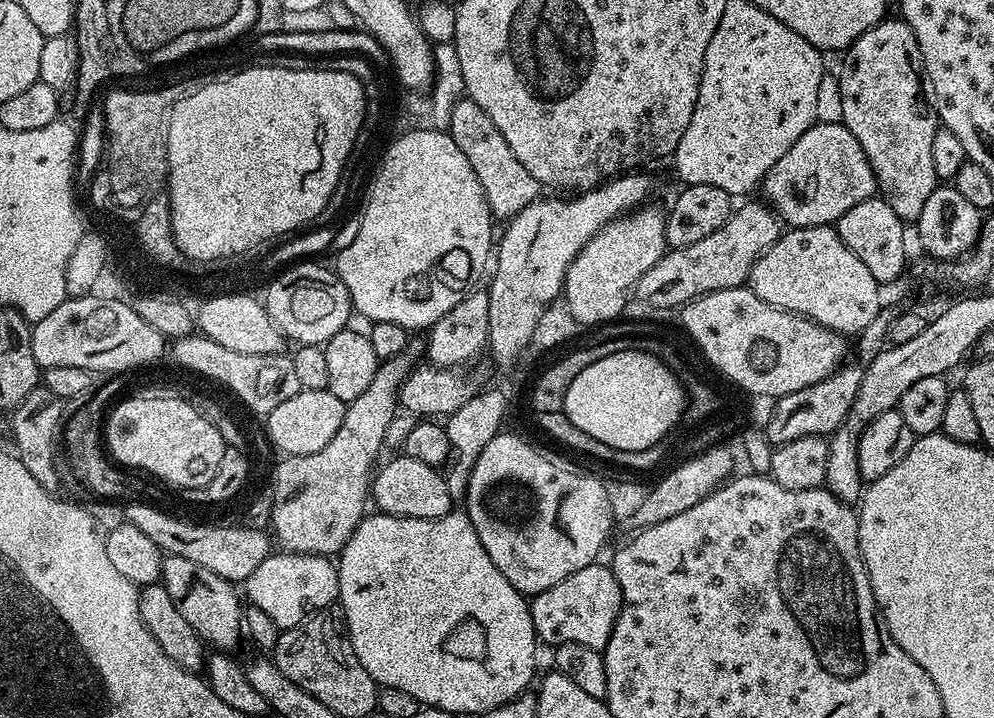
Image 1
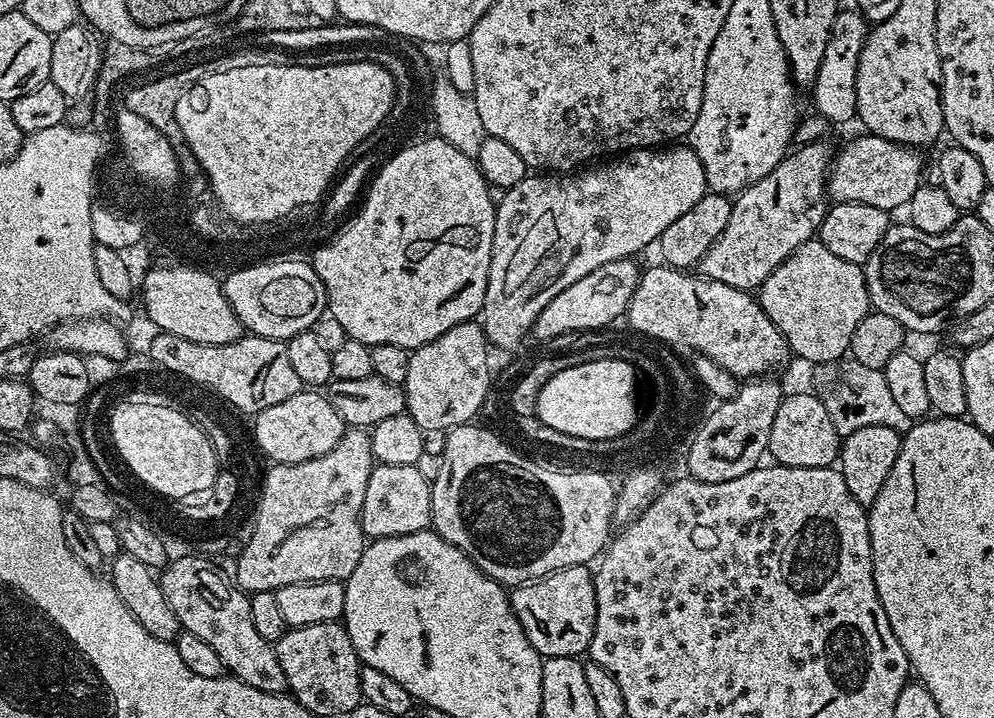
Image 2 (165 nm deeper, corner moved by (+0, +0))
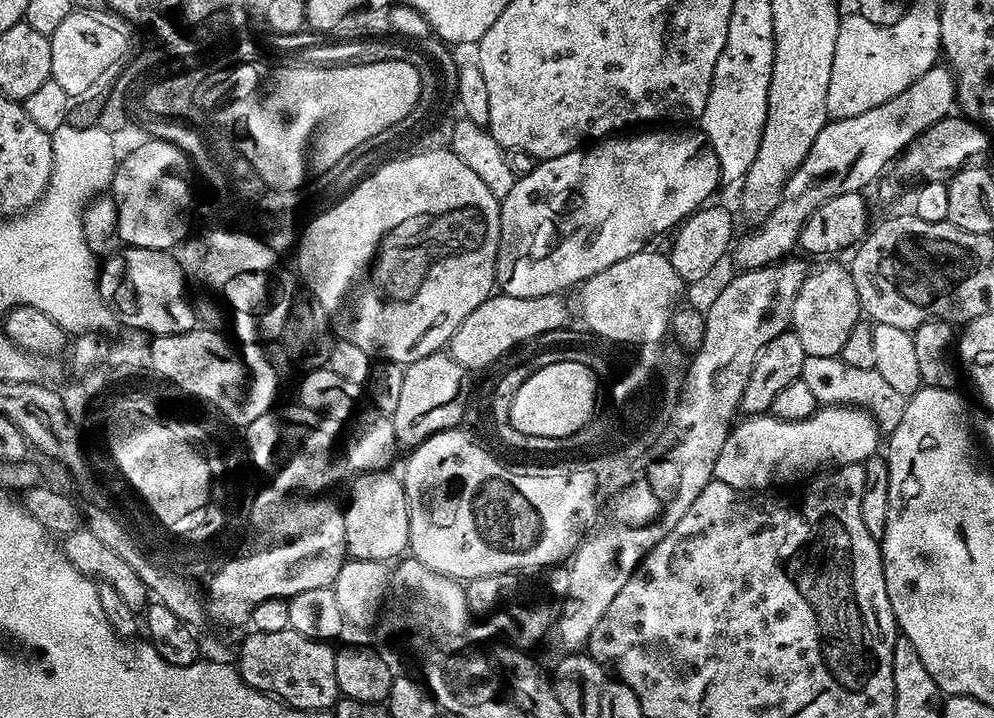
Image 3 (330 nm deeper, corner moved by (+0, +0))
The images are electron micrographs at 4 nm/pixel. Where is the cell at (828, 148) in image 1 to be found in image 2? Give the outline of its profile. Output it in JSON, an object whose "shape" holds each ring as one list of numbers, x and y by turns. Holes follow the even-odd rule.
{"shape":[[863,134,856,136,844,149,837,151,832,157,828,169,828,193,829,201,841,204,842,202,862,202,866,206,878,206,878,210,891,213,892,208,903,209,912,195,922,187,920,175,924,172,924,160,919,156,917,149,912,146,895,144,893,140,887,140,881,136]]}

